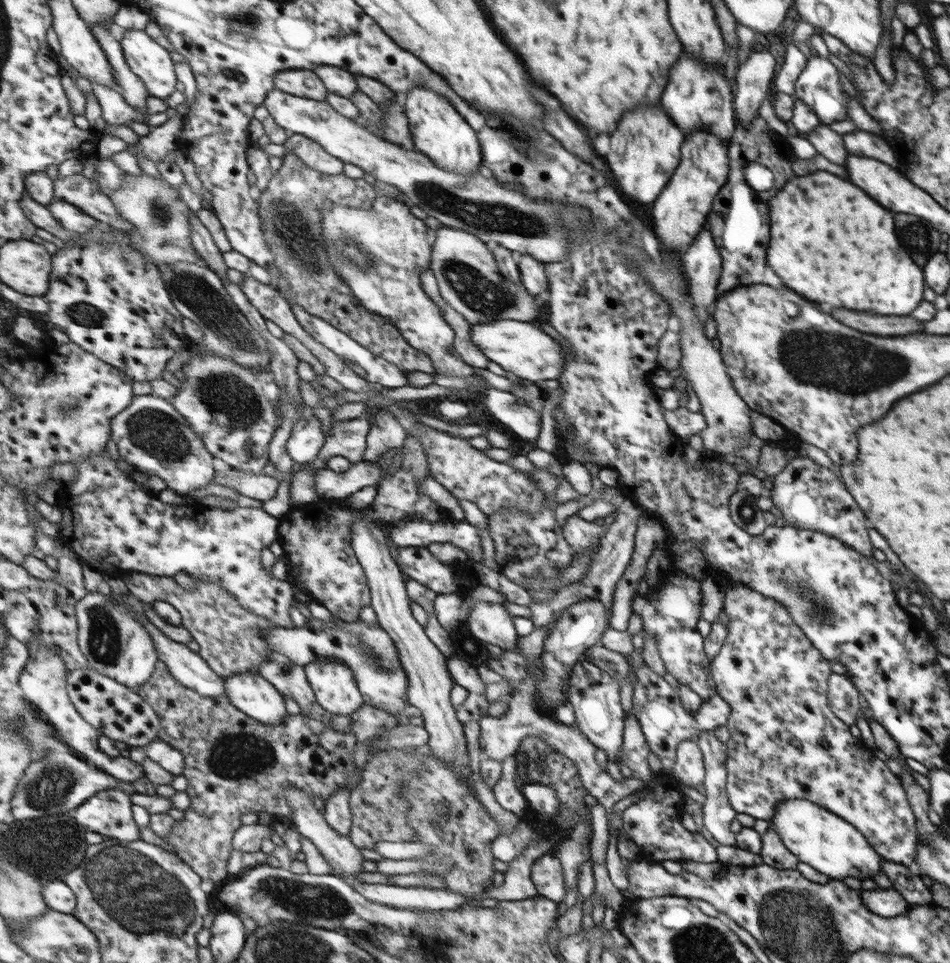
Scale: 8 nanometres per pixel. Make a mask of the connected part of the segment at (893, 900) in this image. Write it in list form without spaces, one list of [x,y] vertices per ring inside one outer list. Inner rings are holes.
[[[881,888],[877,890],[861,890],[861,898],[865,902],[865,906],[880,917],[903,915],[909,907],[904,897],[896,890],[891,890],[891,888],[889,890],[883,890]]]

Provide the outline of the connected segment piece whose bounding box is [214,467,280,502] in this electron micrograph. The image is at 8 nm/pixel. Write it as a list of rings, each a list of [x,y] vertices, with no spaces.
[[[236,467],[231,470],[217,470],[214,482],[262,502],[275,498],[280,487],[280,481],[273,476],[249,474]]]

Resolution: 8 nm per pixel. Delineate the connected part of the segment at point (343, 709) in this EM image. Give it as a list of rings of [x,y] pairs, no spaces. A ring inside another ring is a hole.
[[[316,660],[305,666],[316,702],[325,713],[350,717],[364,706],[364,696],[349,665],[338,660]]]

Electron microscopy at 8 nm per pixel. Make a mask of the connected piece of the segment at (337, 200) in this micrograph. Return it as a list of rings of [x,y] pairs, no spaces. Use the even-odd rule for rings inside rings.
[[[286,151],[283,165],[274,173],[269,186],[257,198],[263,221],[265,239],[276,254],[277,268],[291,285],[293,302],[312,316],[317,316],[346,332],[373,354],[382,356],[408,374],[420,371],[436,373],[433,359],[416,349],[401,331],[385,317],[374,314],[360,305],[349,284],[333,268],[328,244],[324,237],[324,210],[334,204],[369,210],[378,199],[374,185],[364,179],[353,179],[344,173],[329,175],[309,168],[294,152]]]

